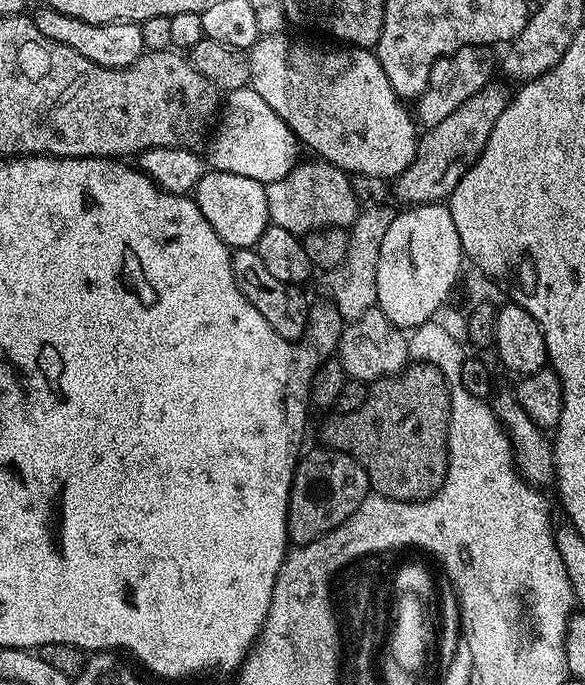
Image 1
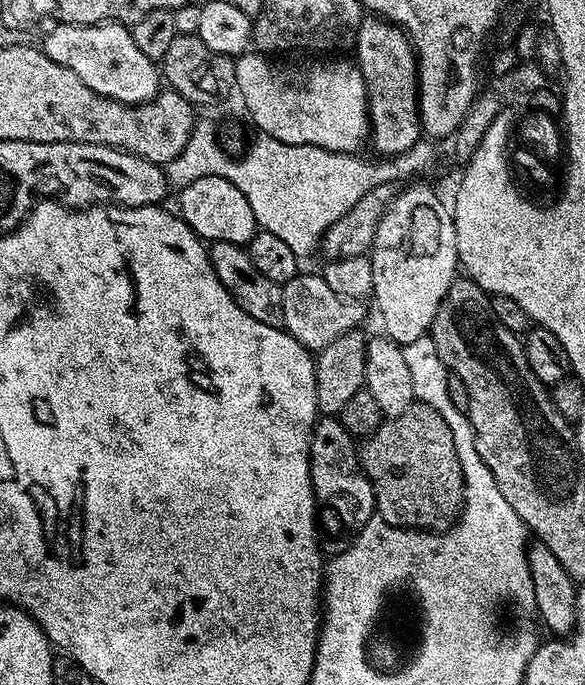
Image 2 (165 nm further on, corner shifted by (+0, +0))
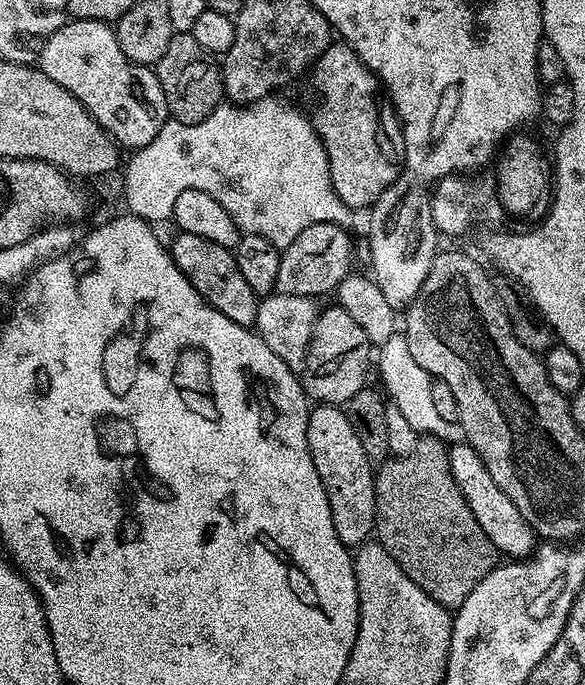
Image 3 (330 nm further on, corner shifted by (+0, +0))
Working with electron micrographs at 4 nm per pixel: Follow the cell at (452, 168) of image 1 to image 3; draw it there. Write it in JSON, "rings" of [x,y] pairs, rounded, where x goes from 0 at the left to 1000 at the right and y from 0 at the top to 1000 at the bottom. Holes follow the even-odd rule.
{"rings":[[[544,324],[537,330],[523,330],[496,359],[479,369],[475,382],[475,412],[472,426],[497,432],[532,432],[549,435],[573,428],[574,419],[603,396],[605,345],[593,333],[581,333],[564,324]]]}

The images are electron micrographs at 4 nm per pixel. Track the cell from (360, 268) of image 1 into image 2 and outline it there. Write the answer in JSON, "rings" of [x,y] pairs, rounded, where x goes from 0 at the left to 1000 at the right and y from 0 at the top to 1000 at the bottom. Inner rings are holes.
{"rings":[[[509,400],[496,412],[484,415],[482,464],[484,480],[503,492],[516,505],[530,511],[545,511],[564,505],[571,493],[593,485],[607,485],[622,467],[624,445],[614,438],[593,438],[557,418],[552,401],[520,403]]]}

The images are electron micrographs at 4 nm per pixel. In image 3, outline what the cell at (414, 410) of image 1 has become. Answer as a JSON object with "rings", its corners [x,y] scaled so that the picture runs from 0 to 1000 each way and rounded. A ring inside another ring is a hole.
{"rings":[[[725,634],[713,641],[708,657],[692,666],[665,669],[641,685],[643,696],[643,768],[641,787],[674,813],[704,848],[728,867],[762,889],[779,891],[797,877],[824,844],[851,823],[851,807],[844,791],[831,785],[824,768],[817,768],[803,739],[776,704],[776,692],[766,679],[766,654],[761,644]]]}

